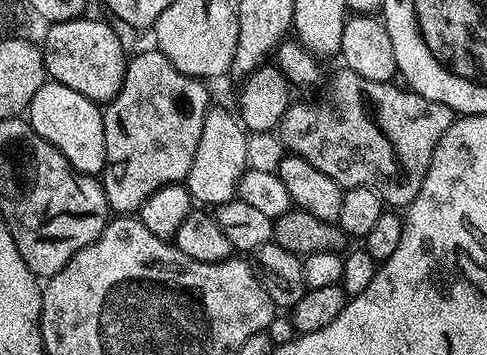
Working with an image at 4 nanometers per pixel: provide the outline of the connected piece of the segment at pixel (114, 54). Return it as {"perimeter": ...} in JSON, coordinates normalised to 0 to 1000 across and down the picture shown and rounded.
{"perimeter":[[[185,45],[148,51],[136,62],[111,62],[99,76],[88,115],[92,206],[121,237],[179,270],[179,282],[220,293],[253,237],[261,149],[248,132],[248,107],[216,62],[197,62]]]}

